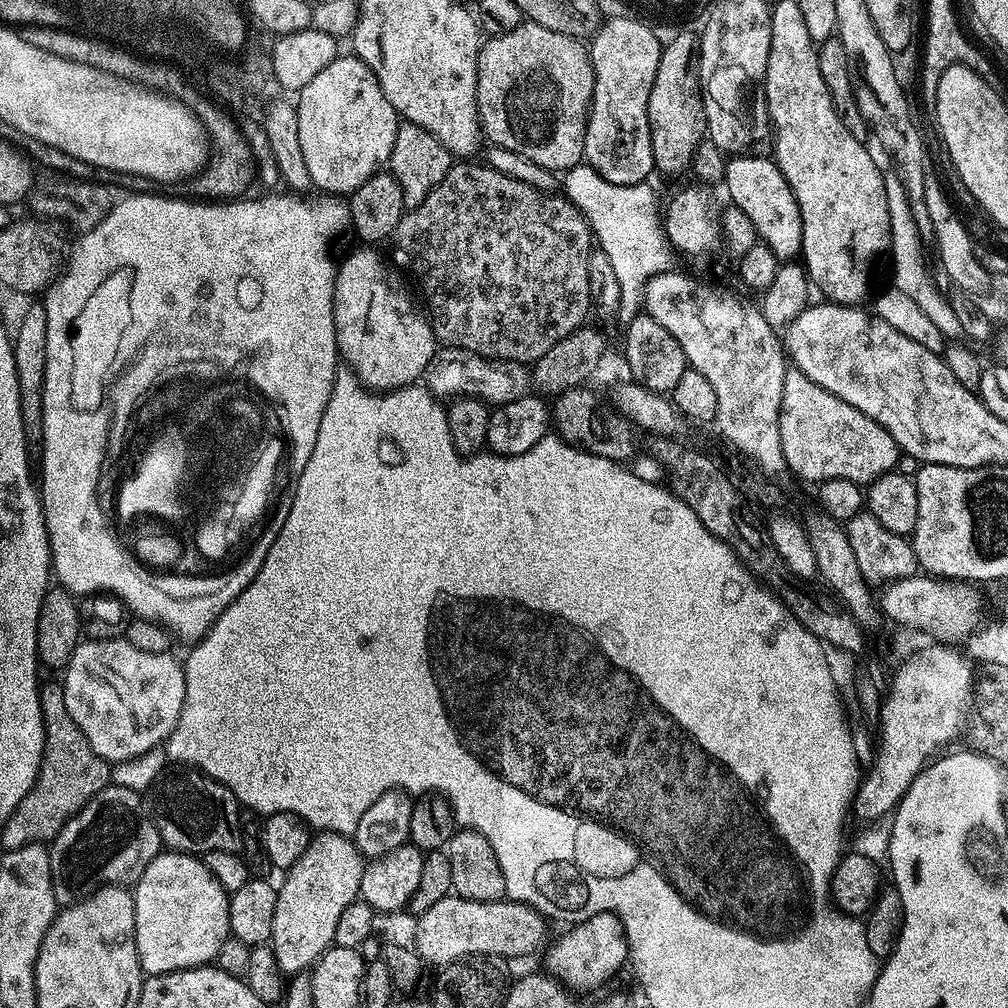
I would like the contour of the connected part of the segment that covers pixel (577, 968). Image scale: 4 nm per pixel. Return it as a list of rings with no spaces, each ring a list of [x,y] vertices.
[[[614,912],[594,914],[580,924],[572,924],[569,932],[564,933],[554,944],[547,947],[547,971],[571,989],[596,988],[604,984],[623,964],[630,960],[628,934],[625,924]]]

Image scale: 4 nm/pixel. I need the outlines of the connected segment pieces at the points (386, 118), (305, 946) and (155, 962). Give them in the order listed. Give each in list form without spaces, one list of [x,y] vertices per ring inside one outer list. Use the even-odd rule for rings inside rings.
[[[355,54],[347,55],[337,55],[336,60],[326,66],[326,70],[321,70],[311,82],[306,82],[295,101],[295,112],[301,129],[300,142],[304,145],[304,155],[308,159],[308,178],[324,194],[351,194],[372,175],[381,171],[391,161],[398,127],[398,113],[394,106],[390,106],[386,94],[382,94],[382,86],[370,66],[366,66]]]
[[[320,832],[309,839],[302,858],[283,873],[284,885],[281,883],[276,893],[270,947],[281,972],[311,969],[322,953],[333,947],[338,918],[359,897],[365,867],[365,859],[347,835]]]
[[[161,851],[134,885],[136,897],[136,949],[140,955],[140,967],[148,976],[163,976],[166,972],[178,972],[181,968],[199,968],[215,961],[222,942],[230,935],[228,923],[229,893],[210,874],[203,859],[187,852]]]

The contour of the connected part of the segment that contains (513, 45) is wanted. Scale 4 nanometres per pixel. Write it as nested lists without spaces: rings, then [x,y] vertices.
[[[525,22],[509,32],[501,32],[483,41],[478,58],[478,82],[476,83],[476,109],[480,115],[480,131],[488,136],[500,148],[505,148],[505,153],[521,156],[538,166],[547,168],[553,174],[564,174],[568,169],[584,160],[584,139],[588,125],[588,110],[592,107],[594,94],[594,66],[588,56],[588,48],[577,37],[558,34],[558,30],[546,30],[546,26],[538,26]]]

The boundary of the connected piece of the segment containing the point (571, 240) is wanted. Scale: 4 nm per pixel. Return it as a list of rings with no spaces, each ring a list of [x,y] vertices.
[[[472,162],[453,163],[452,169],[430,190],[430,194],[416,208],[405,211],[397,224],[394,233],[394,241],[402,251],[408,255],[420,284],[424,287],[424,296],[428,299],[427,311],[430,313],[432,329],[437,341],[447,347],[458,347],[462,350],[473,351],[474,354],[487,356],[492,360],[516,360],[524,365],[531,365],[541,360],[562,338],[566,338],[575,328],[581,327],[588,314],[593,311],[593,288],[590,276],[590,258],[594,251],[594,237],[589,223],[584,219],[583,213],[575,207],[563,194],[555,191],[535,188],[518,178],[509,176],[507,171],[496,168],[483,168],[480,164],[468,164]]]

